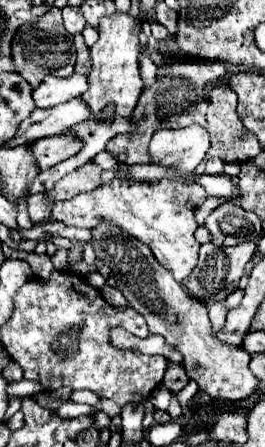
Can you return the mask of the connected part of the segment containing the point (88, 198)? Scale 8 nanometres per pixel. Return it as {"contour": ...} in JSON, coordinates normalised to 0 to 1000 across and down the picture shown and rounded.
{"contour":[[[411,405],[351,427],[298,432],[260,450],[200,454],[200,485],[245,503],[275,508],[358,508],[374,490],[411,490],[449,503],[472,521],[540,539],[585,570],[585,579],[653,611],[653,624],[675,638],[698,638],[698,624],[743,593],[751,544],[728,521],[743,499],[728,490],[736,463],[774,450],[751,414],[691,414],[683,405],[600,405],[577,414],[517,414],[502,405]]]}

